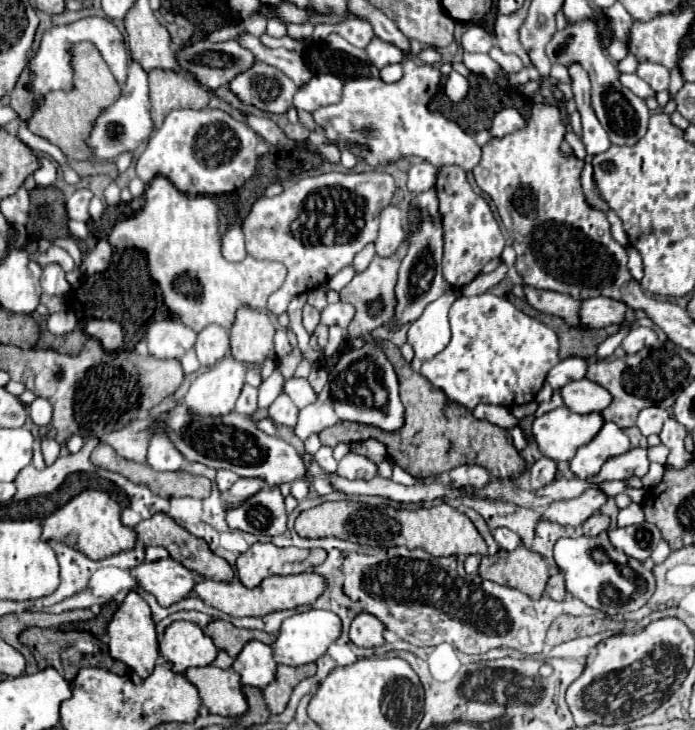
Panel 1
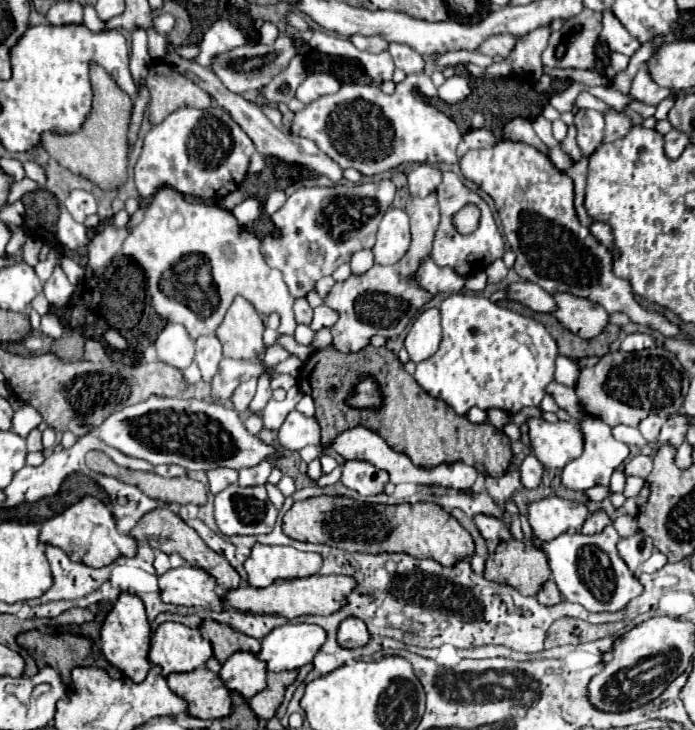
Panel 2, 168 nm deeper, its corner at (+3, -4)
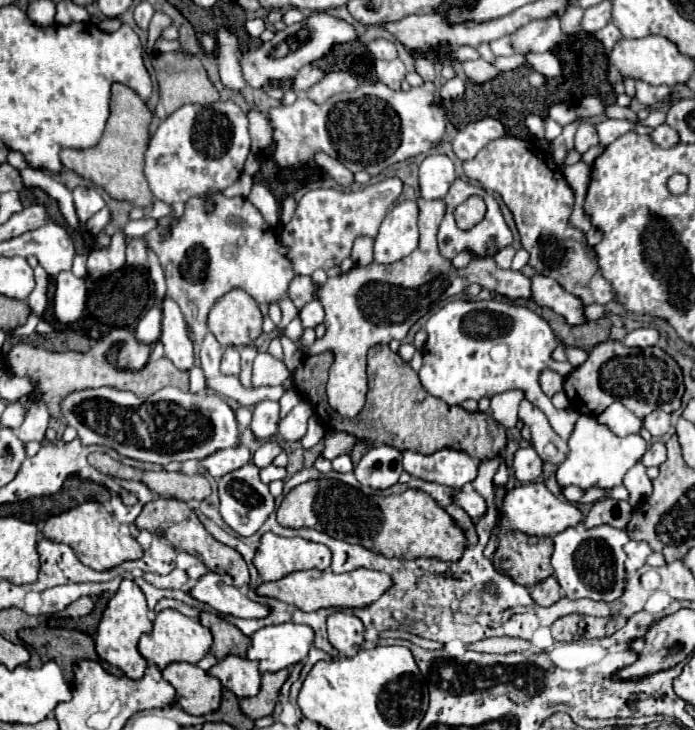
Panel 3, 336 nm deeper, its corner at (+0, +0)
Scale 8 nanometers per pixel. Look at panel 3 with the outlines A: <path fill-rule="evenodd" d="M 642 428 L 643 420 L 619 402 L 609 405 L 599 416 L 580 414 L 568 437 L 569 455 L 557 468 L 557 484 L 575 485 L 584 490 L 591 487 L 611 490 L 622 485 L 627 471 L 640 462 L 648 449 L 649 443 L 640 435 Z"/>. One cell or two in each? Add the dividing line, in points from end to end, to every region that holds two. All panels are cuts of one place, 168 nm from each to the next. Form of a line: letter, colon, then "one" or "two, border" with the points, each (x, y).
A: two, border (596, 416), (600, 422), (603, 422), (618, 436), (639, 434)

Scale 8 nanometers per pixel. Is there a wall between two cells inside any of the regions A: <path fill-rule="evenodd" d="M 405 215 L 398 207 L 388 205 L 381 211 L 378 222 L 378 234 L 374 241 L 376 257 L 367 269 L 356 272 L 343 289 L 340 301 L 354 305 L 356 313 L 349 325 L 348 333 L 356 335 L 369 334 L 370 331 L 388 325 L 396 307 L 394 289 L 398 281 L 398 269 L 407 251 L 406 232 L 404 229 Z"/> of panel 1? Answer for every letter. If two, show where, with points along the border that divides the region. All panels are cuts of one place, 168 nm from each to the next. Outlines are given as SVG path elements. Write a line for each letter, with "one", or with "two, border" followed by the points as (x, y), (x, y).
A: two, border (404, 240), (393, 254), (388, 256), (376, 255)

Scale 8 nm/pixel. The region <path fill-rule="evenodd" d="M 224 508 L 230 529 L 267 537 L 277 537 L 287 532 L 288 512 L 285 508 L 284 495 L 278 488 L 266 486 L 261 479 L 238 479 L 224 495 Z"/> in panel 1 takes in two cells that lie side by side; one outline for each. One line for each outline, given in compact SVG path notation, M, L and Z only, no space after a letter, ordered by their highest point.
M238 479L224 495L224 508L228 510L240 507L249 497L253 497L255 493L261 491L263 486L266 486L266 484L261 479Z
M263 486L240 507L226 510L226 520L230 529L245 533L267 537L283 535L288 527L284 495L278 488Z

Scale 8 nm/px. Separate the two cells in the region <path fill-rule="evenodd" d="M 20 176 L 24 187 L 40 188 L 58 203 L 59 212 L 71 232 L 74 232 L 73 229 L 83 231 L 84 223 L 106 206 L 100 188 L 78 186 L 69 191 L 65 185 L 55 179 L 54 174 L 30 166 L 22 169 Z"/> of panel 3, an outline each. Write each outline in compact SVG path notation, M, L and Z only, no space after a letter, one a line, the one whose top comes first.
M28 166L20 171L20 176L24 187L40 188L49 198L58 203L59 212L62 214L69 231L74 232L73 229L83 231L84 227L79 222L72 191L69 191L65 185L57 181L54 174L50 174L44 169L35 169Z
M78 186L73 189L72 196L79 222L83 225L106 206L100 188Z

